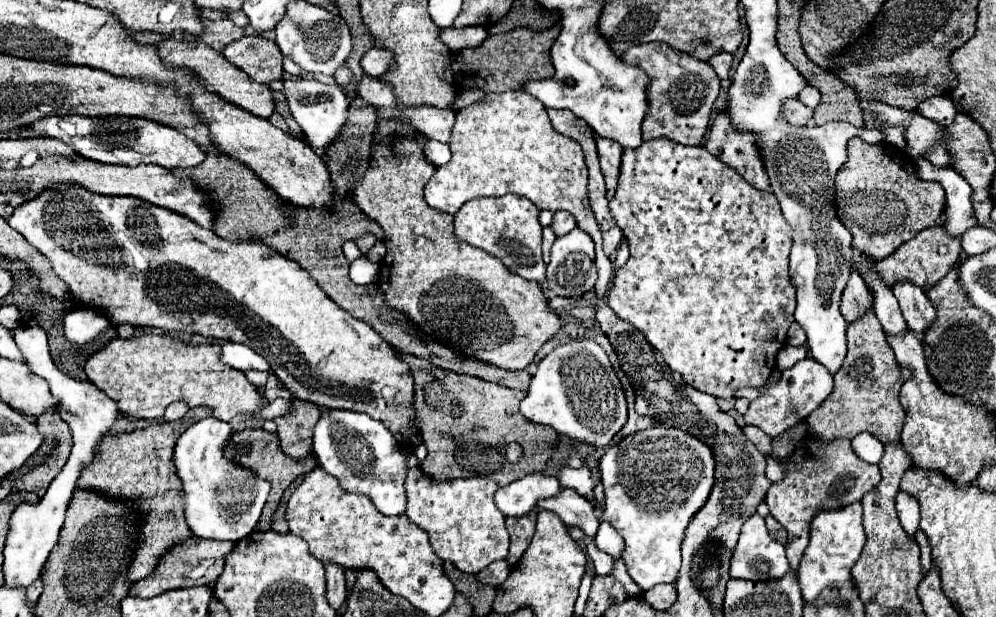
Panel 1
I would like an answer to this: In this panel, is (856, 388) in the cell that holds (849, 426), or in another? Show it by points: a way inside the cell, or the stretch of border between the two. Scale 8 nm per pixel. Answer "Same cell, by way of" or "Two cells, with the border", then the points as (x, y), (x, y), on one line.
Same cell, by way of (856, 409)

